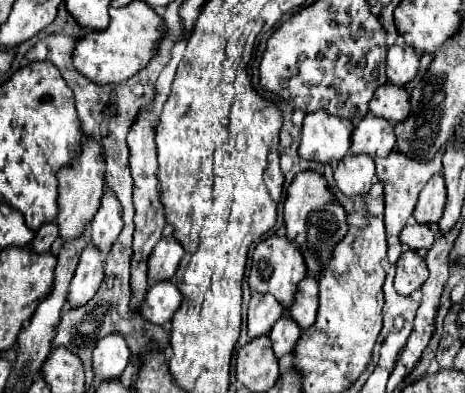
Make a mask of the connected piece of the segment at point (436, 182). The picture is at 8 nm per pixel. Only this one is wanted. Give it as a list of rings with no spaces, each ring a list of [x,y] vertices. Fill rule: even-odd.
[[[437,173],[423,187],[419,201],[415,205],[413,217],[415,217],[417,223],[431,225],[431,223],[437,223],[441,219],[443,207],[445,207],[445,181],[443,181],[443,175]]]

